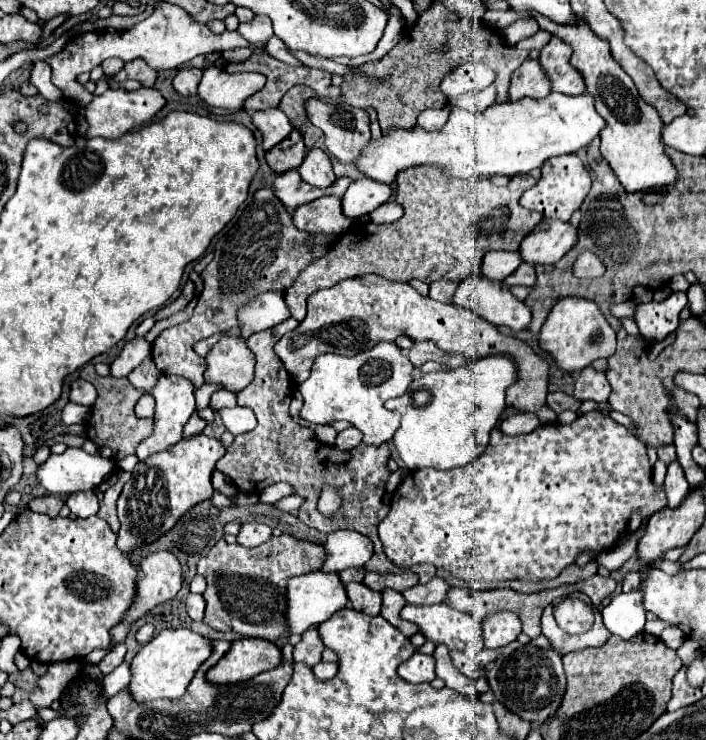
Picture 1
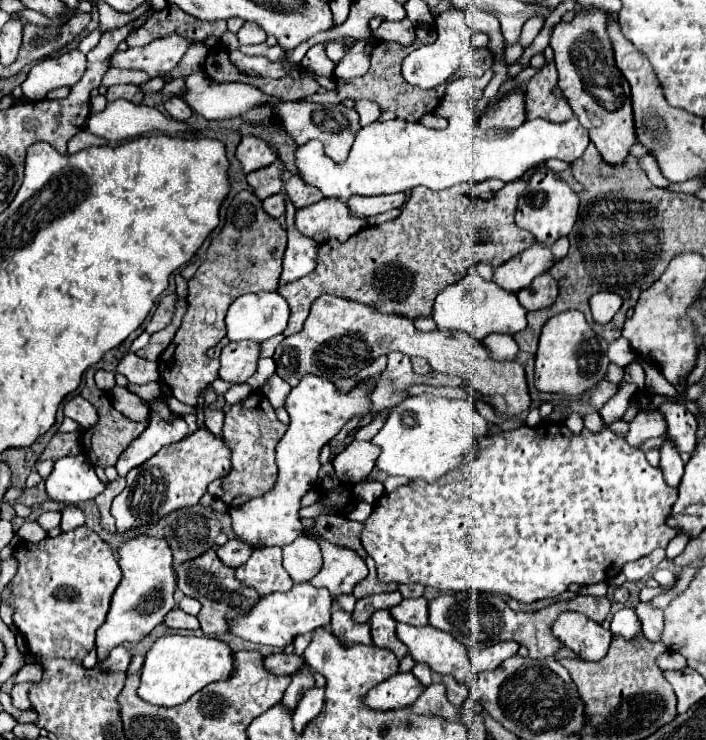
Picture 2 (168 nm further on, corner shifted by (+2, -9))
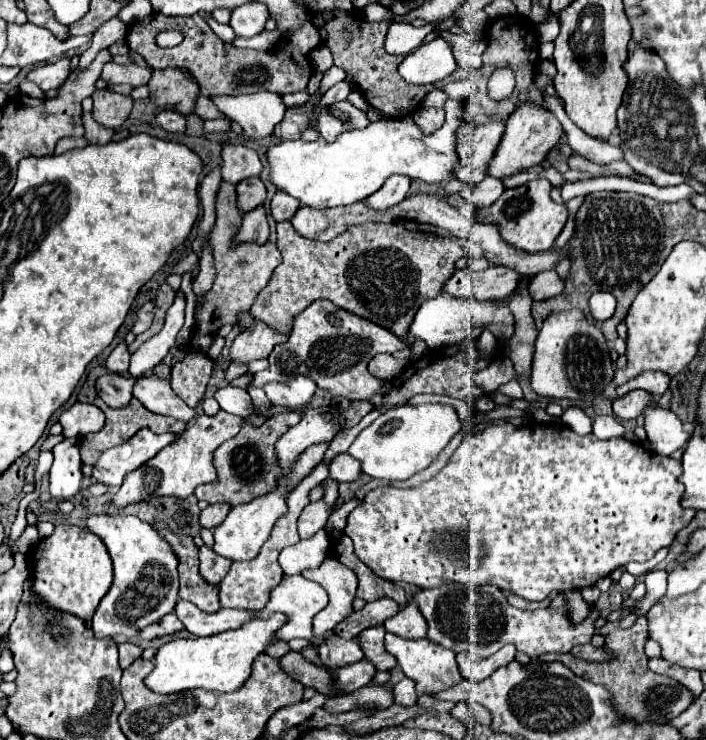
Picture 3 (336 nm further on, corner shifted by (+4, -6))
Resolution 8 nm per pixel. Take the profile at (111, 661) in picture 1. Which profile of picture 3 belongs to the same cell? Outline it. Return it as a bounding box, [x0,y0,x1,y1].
[118,643,142,669]

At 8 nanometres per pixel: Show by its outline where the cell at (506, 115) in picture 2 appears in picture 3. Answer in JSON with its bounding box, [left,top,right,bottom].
[456,119,506,185]

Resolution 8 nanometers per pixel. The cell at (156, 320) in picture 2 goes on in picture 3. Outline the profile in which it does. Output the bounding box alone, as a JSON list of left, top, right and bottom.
[132,301,154,335]

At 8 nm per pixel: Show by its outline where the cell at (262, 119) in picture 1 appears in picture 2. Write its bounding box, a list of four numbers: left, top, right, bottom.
[236,136,276,174]

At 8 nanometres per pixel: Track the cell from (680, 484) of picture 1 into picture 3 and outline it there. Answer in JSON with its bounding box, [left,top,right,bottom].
[644,403,690,457]

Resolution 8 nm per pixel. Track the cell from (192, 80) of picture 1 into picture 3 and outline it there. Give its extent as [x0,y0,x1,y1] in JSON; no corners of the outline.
[156,109,186,133]

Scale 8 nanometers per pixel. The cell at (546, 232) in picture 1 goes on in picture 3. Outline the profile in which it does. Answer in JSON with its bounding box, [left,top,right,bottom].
[444,265,520,299]

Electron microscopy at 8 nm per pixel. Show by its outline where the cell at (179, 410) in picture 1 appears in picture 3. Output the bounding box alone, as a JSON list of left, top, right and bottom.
[92,427,174,487]

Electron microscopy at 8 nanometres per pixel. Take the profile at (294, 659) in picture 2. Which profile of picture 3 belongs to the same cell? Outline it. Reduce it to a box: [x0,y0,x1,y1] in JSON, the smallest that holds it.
[280,651,334,695]

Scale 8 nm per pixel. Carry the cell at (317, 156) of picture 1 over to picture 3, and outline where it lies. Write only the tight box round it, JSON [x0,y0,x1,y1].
[270,191,300,221]

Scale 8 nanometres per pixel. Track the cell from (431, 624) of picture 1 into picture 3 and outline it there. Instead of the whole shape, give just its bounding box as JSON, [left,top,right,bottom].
[386,633,464,695]

